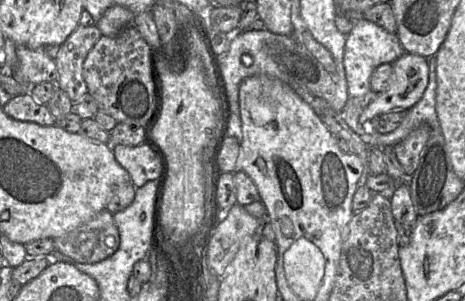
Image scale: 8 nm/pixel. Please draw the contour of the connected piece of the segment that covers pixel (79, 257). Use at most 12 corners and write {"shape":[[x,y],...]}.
{"shape":[[113,214],[54,239],[54,251],[81,264],[119,248]]}

